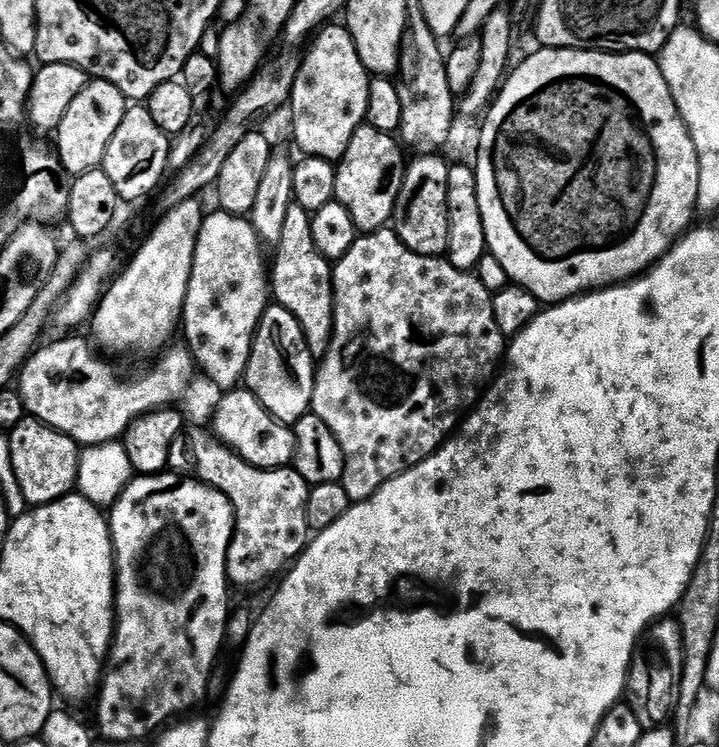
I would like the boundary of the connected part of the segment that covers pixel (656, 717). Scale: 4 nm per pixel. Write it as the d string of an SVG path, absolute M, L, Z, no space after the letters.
M672 618L655 621L638 641L632 664L628 668L626 689L627 703L631 704L634 714L638 714L638 722L646 730L661 727L667 721L664 719L675 713L676 703L680 697L683 669L684 643L679 623Z

